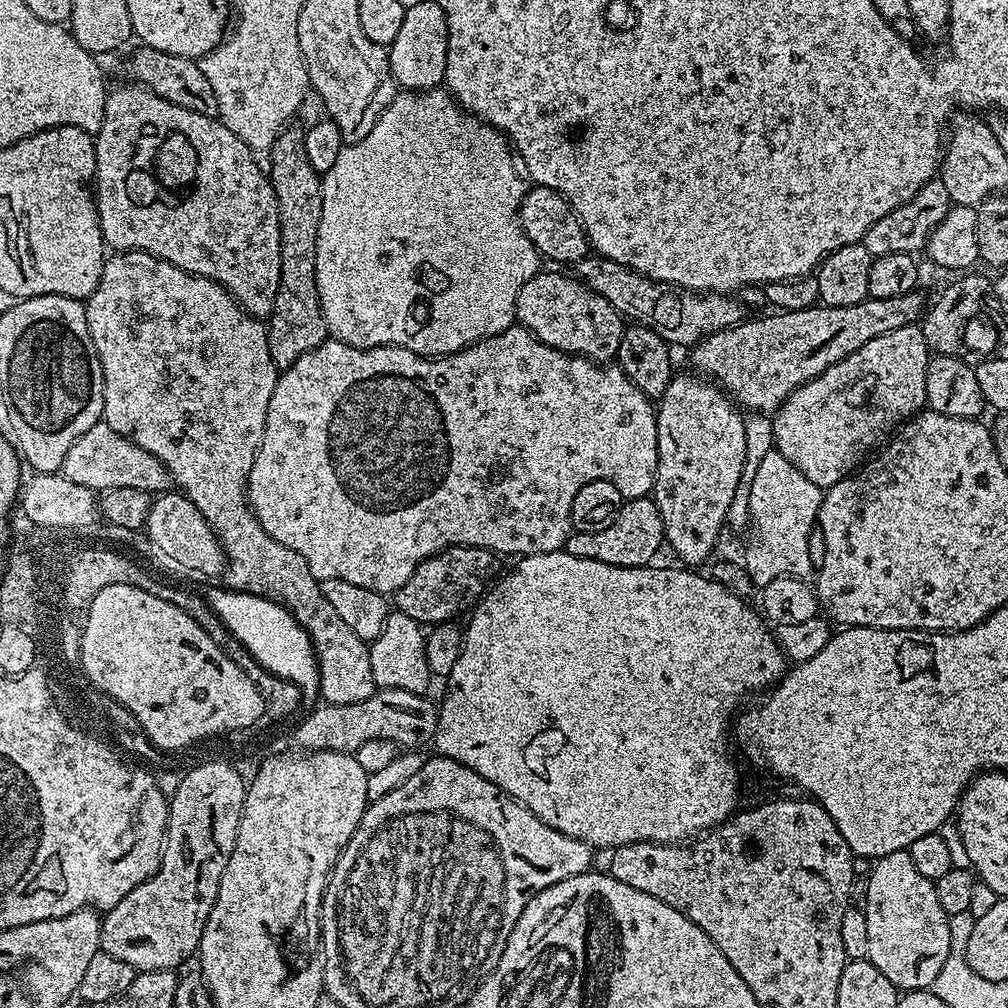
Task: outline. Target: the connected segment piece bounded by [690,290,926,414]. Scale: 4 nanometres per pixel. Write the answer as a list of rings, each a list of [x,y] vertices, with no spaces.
[[[923,291],[898,294],[898,298],[869,298],[854,306],[813,306],[793,312],[773,311],[761,320],[745,318],[739,324],[691,345],[692,364],[701,377],[715,382],[741,409],[772,414],[784,399],[830,366],[874,338],[902,326],[916,324],[926,308]]]

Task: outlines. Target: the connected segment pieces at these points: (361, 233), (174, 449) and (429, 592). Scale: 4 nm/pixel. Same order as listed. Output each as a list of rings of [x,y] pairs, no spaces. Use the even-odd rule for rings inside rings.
[[[443,87],[425,88],[423,90],[404,90],[397,94],[390,102],[390,106],[386,106],[386,110],[382,110],[378,122],[374,122],[374,130],[370,130],[370,134],[366,134],[366,138],[362,138],[362,142],[345,144],[344,149],[338,154],[334,166],[330,166],[330,170],[326,170],[322,174],[320,189],[322,190],[322,218],[318,222],[316,281],[318,282],[318,298],[322,306],[322,314],[324,315],[325,322],[328,323],[329,333],[331,333],[335,339],[346,342],[355,348],[405,347],[406,350],[410,350],[419,356],[430,356],[435,358],[438,356],[453,356],[455,352],[461,352],[463,348],[468,348],[482,339],[496,336],[498,333],[516,324],[518,290],[522,290],[522,286],[526,286],[526,282],[530,282],[530,278],[534,278],[536,273],[541,271],[542,268],[542,257],[539,250],[534,246],[534,242],[530,242],[530,238],[526,238],[526,234],[520,225],[520,203],[526,191],[526,180],[522,175],[521,169],[518,167],[518,160],[514,155],[512,145],[508,142],[508,137],[505,136],[503,132],[499,132],[494,125],[487,124],[485,120],[480,120],[476,116],[473,116],[472,113],[464,111],[464,109],[456,103],[454,97]]]
[[[116,252],[109,255],[104,262],[102,278],[90,294],[84,304],[86,310],[86,326],[90,326],[90,338],[94,342],[94,350],[100,359],[102,374],[104,375],[104,414],[103,423],[108,424],[118,434],[130,438],[142,450],[148,450],[162,462],[168,471],[171,483],[179,491],[198,506],[202,518],[216,529],[216,536],[220,540],[220,545],[224,547],[226,563],[222,573],[222,580],[231,591],[250,592],[254,596],[260,596],[264,600],[274,602],[278,607],[285,608],[294,619],[299,622],[300,627],[308,634],[308,639],[312,642],[312,651],[316,654],[316,667],[320,670],[320,690],[319,695],[323,703],[326,704],[349,704],[350,702],[362,702],[370,698],[378,689],[374,682],[374,674],[370,674],[370,654],[368,644],[346,626],[330,602],[326,602],[326,597],[322,595],[320,581],[310,574],[310,566],[306,566],[306,558],[302,554],[294,554],[294,550],[286,550],[282,542],[274,542],[266,530],[258,522],[258,518],[252,513],[252,508],[248,505],[248,479],[250,478],[250,466],[254,466],[254,458],[258,454],[258,446],[262,442],[262,430],[266,430],[266,410],[270,406],[270,394],[274,394],[274,386],[278,369],[276,363],[270,358],[270,346],[268,345],[267,327],[257,317],[247,315],[243,308],[236,303],[234,297],[230,295],[220,284],[215,284],[213,280],[207,280],[201,276],[190,274],[178,266],[174,266],[165,260],[159,260],[156,256],[151,256],[145,252]]]
[[[457,544],[434,554],[422,561],[414,574],[410,574],[408,581],[394,593],[395,611],[414,618],[421,626],[455,621],[459,612],[467,613],[488,591],[493,579],[492,560],[493,553],[487,552],[485,548]]]

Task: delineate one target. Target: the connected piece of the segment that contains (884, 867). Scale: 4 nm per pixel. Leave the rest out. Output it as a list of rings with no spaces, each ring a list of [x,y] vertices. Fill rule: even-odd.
[[[906,850],[881,856],[873,864],[862,901],[870,933],[867,960],[878,966],[898,990],[931,989],[938,970],[946,967],[952,952],[950,917],[938,902],[936,885],[915,868]]]

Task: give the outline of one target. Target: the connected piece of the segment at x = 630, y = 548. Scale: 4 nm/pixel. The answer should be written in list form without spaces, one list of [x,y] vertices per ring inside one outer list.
[[[643,496],[637,500],[625,500],[618,518],[606,526],[606,530],[597,532],[568,533],[568,541],[563,551],[574,554],[574,558],[590,558],[594,562],[606,562],[619,568],[642,568],[653,563],[656,551],[665,547],[664,523],[655,500]]]

